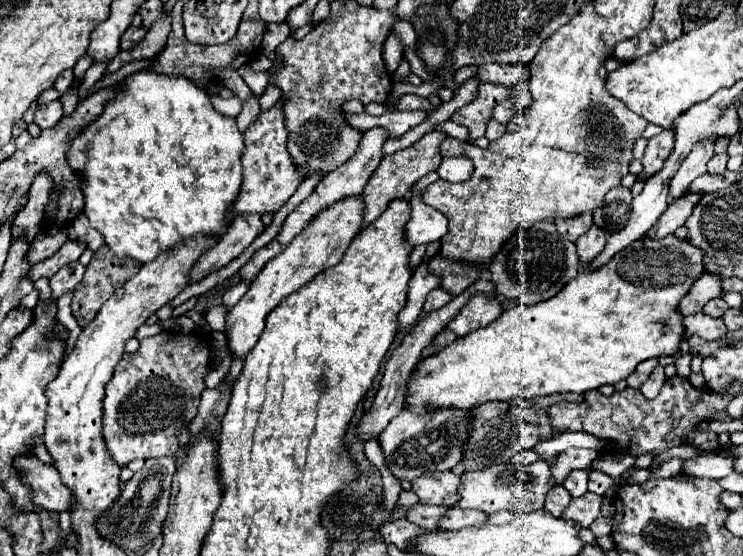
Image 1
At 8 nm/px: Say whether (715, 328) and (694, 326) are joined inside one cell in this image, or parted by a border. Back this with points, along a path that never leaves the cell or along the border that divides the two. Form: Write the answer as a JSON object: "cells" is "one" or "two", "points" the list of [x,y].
{"cells":"one","points":[[704,324]]}

